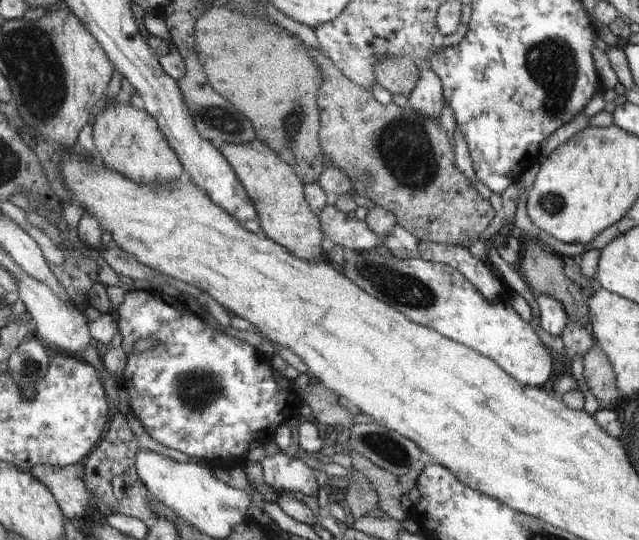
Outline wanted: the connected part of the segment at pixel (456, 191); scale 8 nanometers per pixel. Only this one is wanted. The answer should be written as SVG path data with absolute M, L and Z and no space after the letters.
M305 46L323 70L324 80L320 83L318 93L321 146L332 165L351 180L351 192L393 213L397 223L421 241L457 245L467 249L477 242L479 235L495 217L495 211L491 203L485 201L475 191L475 187L469 185L467 177L455 167L453 147L449 145L447 131L441 126L439 119L423 116L423 113L417 113L410 105L399 107L394 103L379 103L369 90L345 77L329 56L313 46Z

